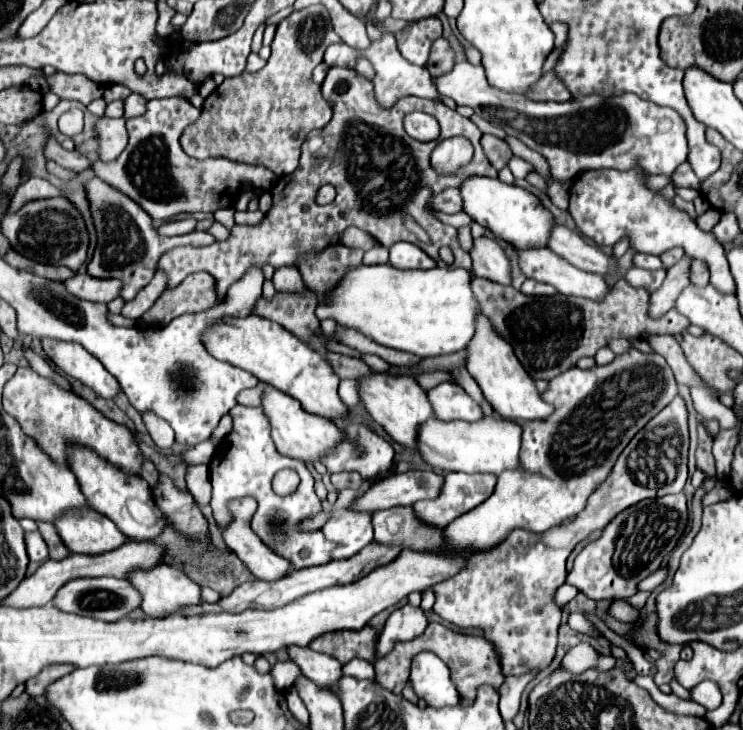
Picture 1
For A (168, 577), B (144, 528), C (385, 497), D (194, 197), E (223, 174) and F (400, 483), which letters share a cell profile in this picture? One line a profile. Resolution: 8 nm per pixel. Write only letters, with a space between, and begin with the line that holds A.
A
B
C F
D E

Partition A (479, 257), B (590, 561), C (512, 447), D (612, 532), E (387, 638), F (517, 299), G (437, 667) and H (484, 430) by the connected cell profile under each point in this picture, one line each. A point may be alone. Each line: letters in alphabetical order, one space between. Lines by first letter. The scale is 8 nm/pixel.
A
B D
C H
E
F
G

